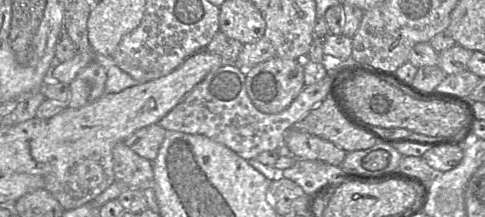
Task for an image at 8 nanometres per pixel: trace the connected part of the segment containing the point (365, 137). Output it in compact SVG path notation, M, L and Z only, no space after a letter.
M329 95L292 128L328 140L346 152L368 149L377 143L370 134L351 125Z

